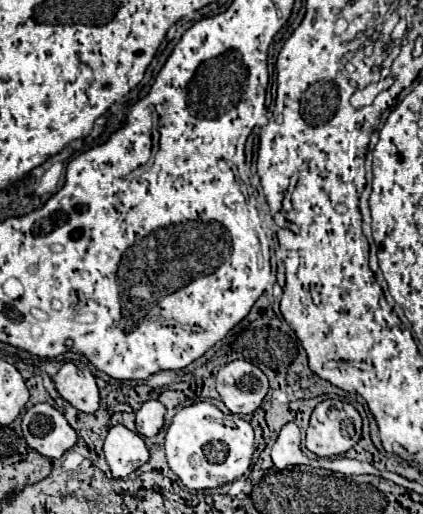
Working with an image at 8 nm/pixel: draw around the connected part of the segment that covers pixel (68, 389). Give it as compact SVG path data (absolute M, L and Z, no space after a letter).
M66 362L54 378L58 394L68 400L80 412L96 412L100 406L98 386L88 370L80 370L76 364Z

